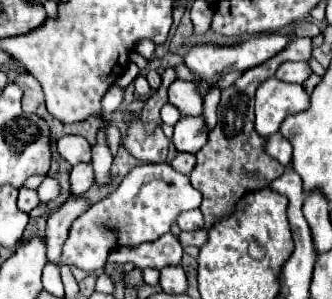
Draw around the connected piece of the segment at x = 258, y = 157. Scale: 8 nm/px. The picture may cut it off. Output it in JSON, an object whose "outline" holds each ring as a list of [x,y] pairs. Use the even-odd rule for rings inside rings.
{"outline":[[[293,39],[287,49],[271,57],[269,61],[247,69],[241,73],[241,77],[229,85],[227,89],[221,89],[221,101],[217,109],[217,127],[209,131],[209,141],[207,145],[197,153],[197,165],[193,173],[189,175],[191,185],[203,193],[203,203],[201,203],[201,213],[205,217],[205,227],[193,232],[181,232],[179,241],[183,247],[195,245],[201,247],[207,241],[207,229],[217,221],[219,217],[227,217],[227,213],[233,209],[233,205],[245,195],[245,191],[255,191],[261,187],[267,187],[269,181],[277,179],[285,167],[269,157],[265,153],[265,137],[261,137],[255,131],[253,125],[253,105],[255,105],[255,89],[269,77],[275,75],[277,67],[285,61],[309,61],[311,59],[311,39]]]}

